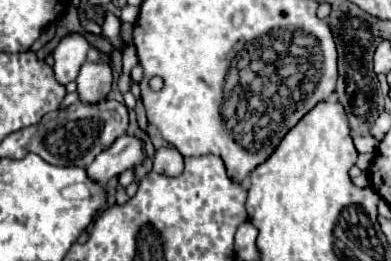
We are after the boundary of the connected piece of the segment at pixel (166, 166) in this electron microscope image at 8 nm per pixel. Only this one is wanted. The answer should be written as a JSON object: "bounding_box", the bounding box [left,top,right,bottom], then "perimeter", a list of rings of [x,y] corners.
{"bounding_box":[152,147,184,177],"perimeter":[[[160,147],[160,149],[156,149],[152,161],[154,161],[154,171],[156,173],[170,175],[170,177],[180,175],[180,171],[184,169],[184,159],[174,147]]]}

